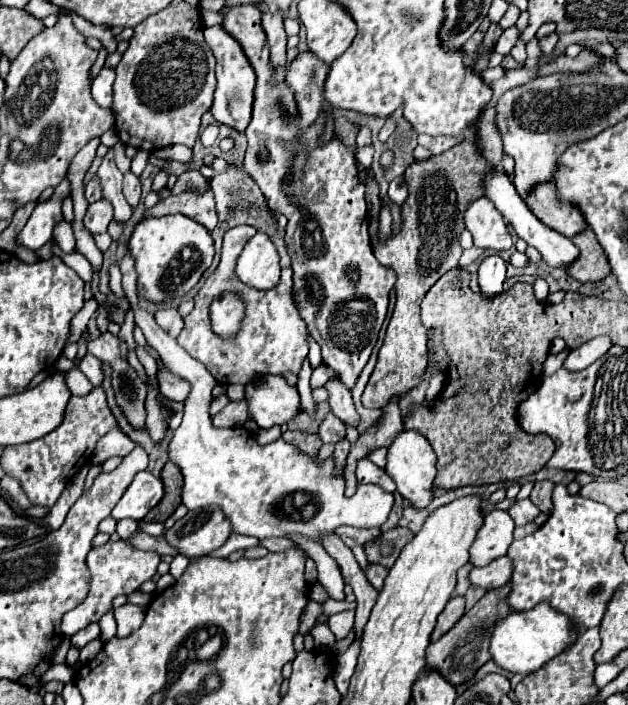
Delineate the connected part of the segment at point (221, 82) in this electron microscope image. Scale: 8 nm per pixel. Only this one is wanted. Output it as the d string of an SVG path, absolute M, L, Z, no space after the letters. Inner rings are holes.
M221 25L205 27L205 41L213 49L213 55L217 59L217 87L213 93L213 105L211 105L211 115L215 121L245 133L249 121L251 121L251 105L253 105L253 89L255 89L255 71L245 57L241 45L237 43L235 37L231 37Z

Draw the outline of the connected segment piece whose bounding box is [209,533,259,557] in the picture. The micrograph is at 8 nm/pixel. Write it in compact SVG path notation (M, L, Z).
M233 535L223 547L219 547L217 551L213 551L209 555L211 557L227 557L227 555L231 555L233 551L239 551L239 549L249 549L249 547L253 547L253 545L257 545L259 541L255 539L255 537L245 537L245 535Z

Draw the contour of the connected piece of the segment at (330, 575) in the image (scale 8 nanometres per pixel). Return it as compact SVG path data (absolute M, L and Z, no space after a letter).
M287 535L287 539L291 539L293 543L297 543L297 547L301 547L307 557L311 557L317 563L317 571L319 571L319 581L323 583L323 587L327 589L329 597L335 601L343 601L343 579L341 579L341 571L339 565L327 555L327 551L323 551L323 547L315 541L309 541L307 537L295 537L295 535Z

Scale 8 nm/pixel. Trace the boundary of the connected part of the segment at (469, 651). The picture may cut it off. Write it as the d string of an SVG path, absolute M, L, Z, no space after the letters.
M507 583L499 589L487 591L475 603L475 607L457 621L457 625L453 629L449 629L439 641L435 641L427 647L427 667L425 667L425 671L439 671L453 687L457 687L461 683L467 683L491 659L489 643L491 643L491 637L493 637L493 627L497 625L499 619L513 613L513 609L507 605L507 595L509 595L509 589L511 589L509 585L511 583Z

